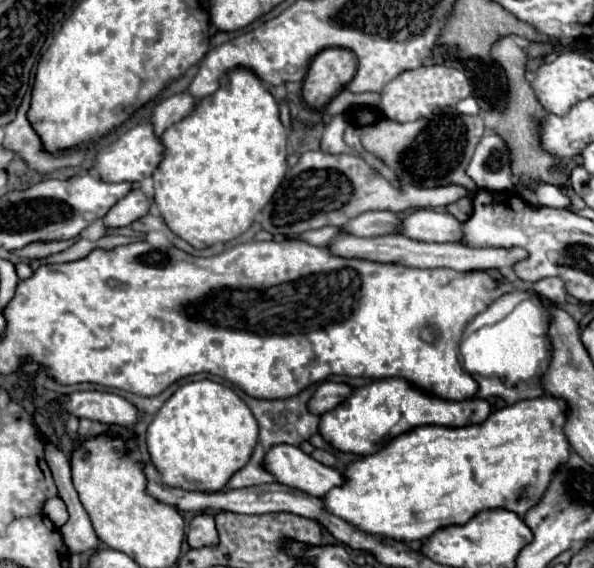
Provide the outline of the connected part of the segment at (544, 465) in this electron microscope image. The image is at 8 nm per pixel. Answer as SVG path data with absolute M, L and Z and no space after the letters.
M542 395L504 407L478 425L416 427L390 441L382 451L348 465L344 471L344 485L332 489L324 497L326 509L366 533L406 543L428 539L436 529L448 525L464 525L486 509L506 509L524 517L526 511L540 503L554 473L568 461L570 443L564 435L568 409L570 405L564 399Z

